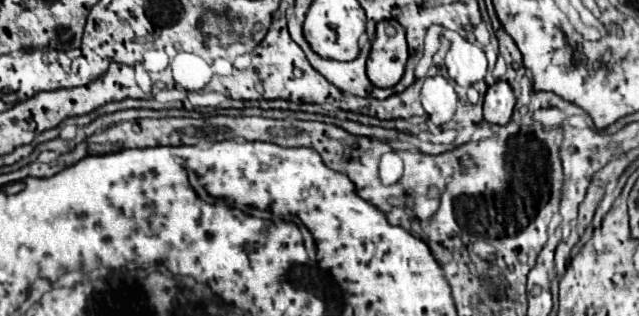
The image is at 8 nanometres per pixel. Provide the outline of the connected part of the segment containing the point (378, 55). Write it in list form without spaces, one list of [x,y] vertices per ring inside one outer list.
[[[397,21],[377,23],[377,37],[367,59],[367,77],[375,87],[393,87],[403,77],[407,63],[405,31]]]

